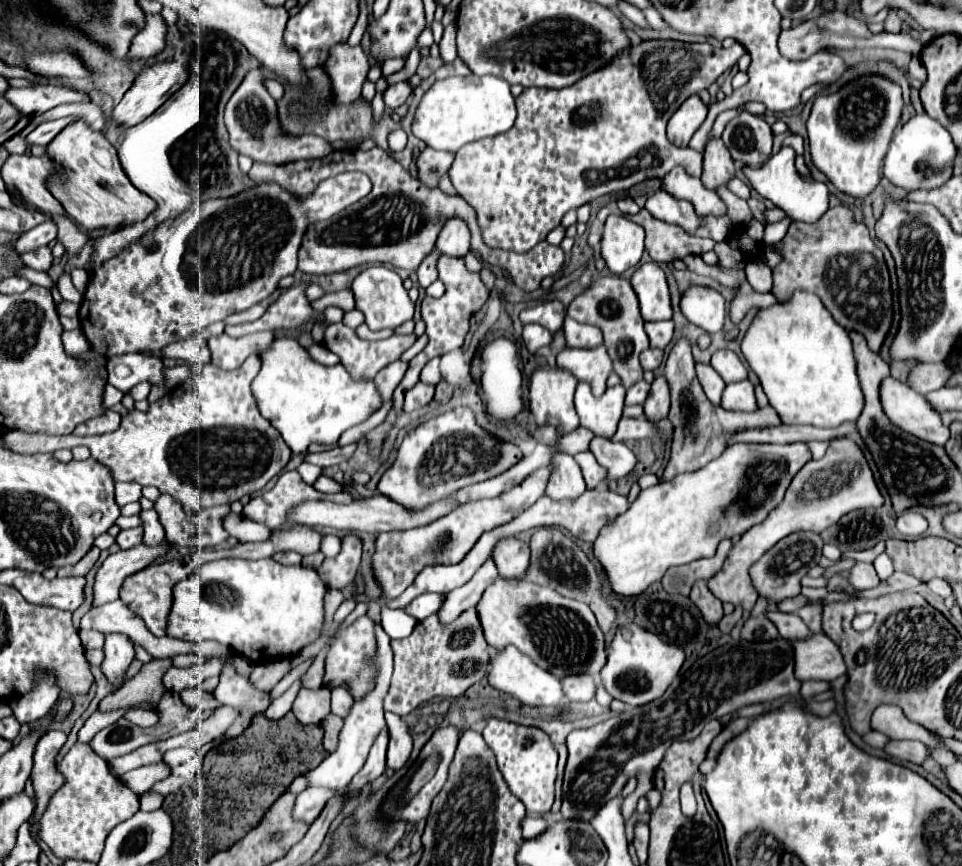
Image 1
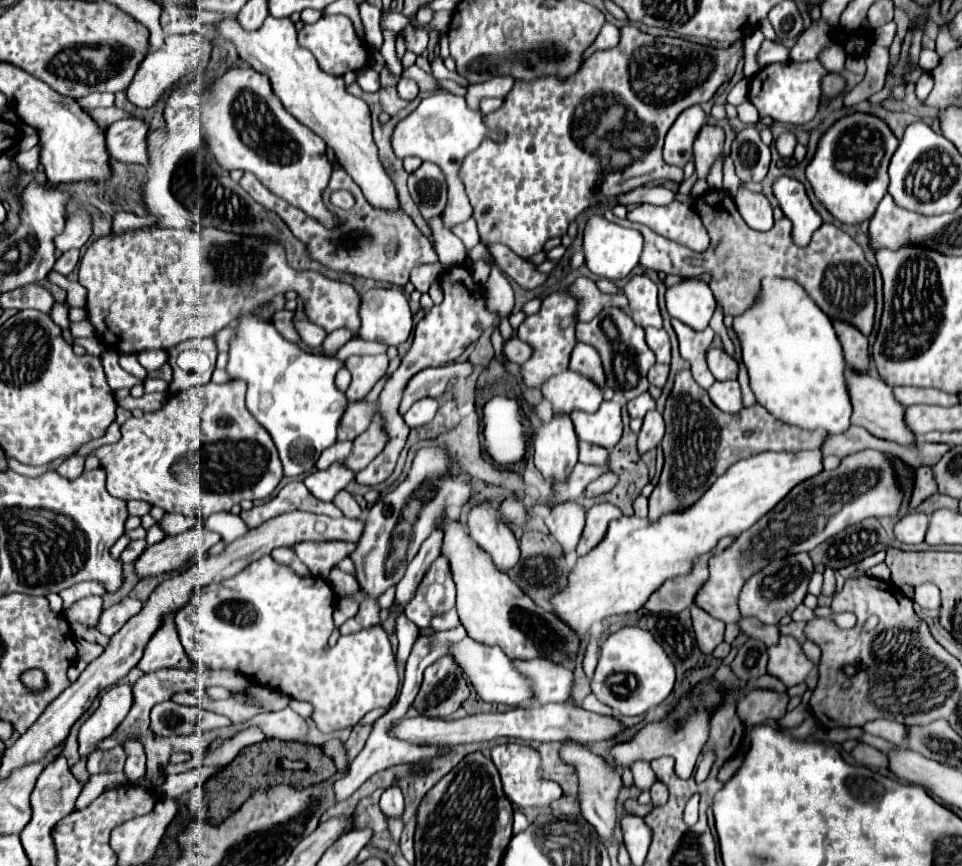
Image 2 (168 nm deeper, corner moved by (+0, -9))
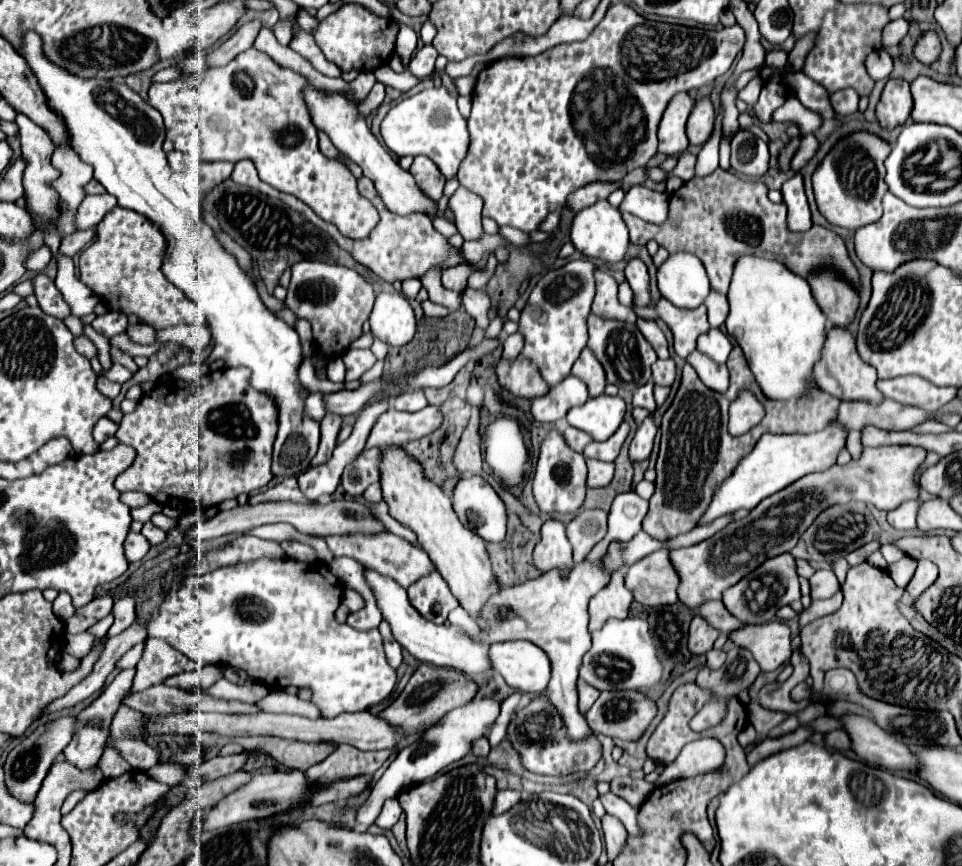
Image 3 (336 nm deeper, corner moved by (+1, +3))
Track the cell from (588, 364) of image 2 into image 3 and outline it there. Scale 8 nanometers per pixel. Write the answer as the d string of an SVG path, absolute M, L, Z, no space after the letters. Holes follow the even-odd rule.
M585 348L581 352L581 356L573 364L573 370L571 372L589 386L589 396L603 394L605 384L607 384L605 372L603 372L603 366L599 364L599 360L593 356L593 352L589 348Z

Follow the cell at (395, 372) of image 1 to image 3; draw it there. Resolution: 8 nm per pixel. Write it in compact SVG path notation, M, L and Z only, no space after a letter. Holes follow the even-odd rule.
M325 414L325 418L321 420L321 446L319 446L317 456L311 462L313 466L329 460L329 456L337 444L337 436L339 436L341 426L343 426L343 418L339 414Z

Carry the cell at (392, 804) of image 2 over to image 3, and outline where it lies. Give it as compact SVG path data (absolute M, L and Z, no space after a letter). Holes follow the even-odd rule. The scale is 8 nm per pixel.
M393 796L393 798L387 798L385 800L385 804L383 804L383 810L381 810L381 814L379 814L379 818L377 818L377 826L381 826L381 828L385 828L385 830L389 830L389 828L393 828L393 824L399 820L399 816L403 814L403 810L401 810L401 804L399 804L399 800Z

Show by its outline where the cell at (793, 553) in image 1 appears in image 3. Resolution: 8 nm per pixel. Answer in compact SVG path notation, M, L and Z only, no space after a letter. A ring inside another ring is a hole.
M789 552L765 560L765 564L755 568L749 576L745 576L745 580L737 582L735 586L723 592L723 604L727 606L727 610L739 620L745 620L747 624L771 622L781 606L791 604L799 598L801 598L801 592L799 592L797 566L795 566L793 554Z

